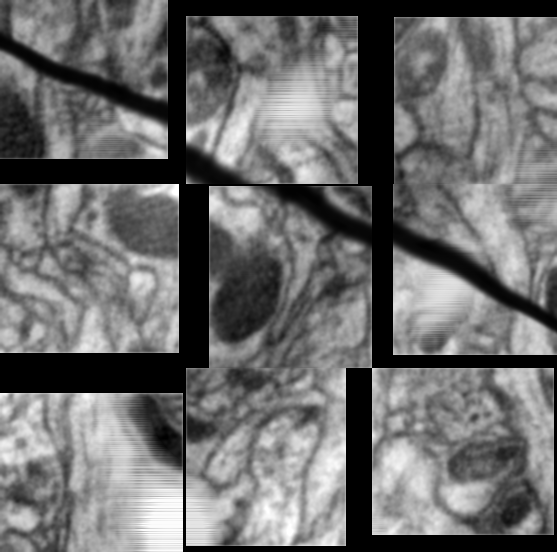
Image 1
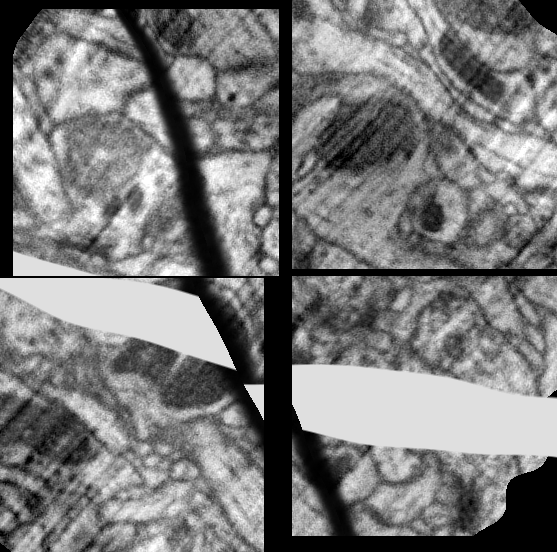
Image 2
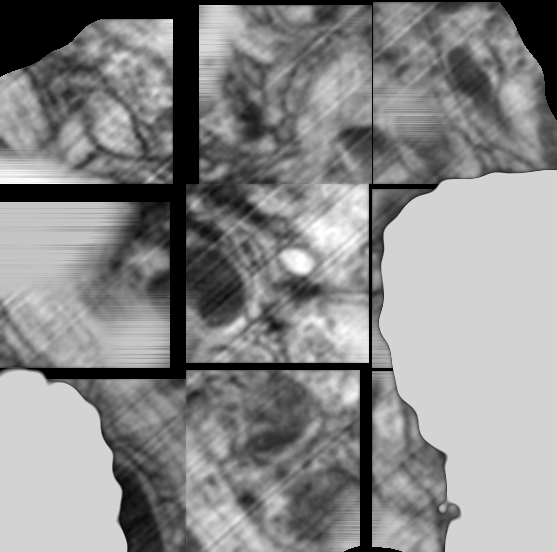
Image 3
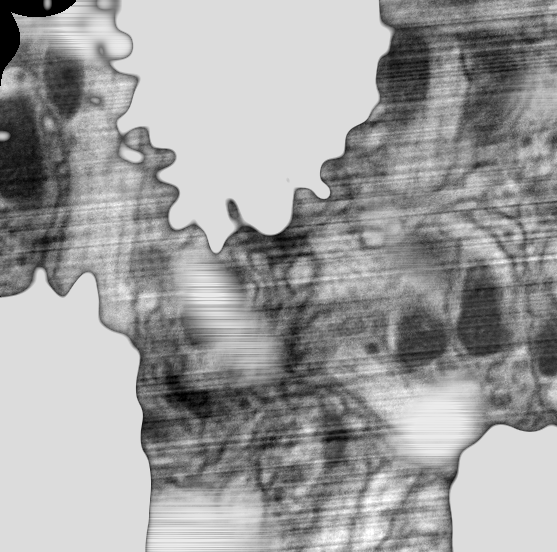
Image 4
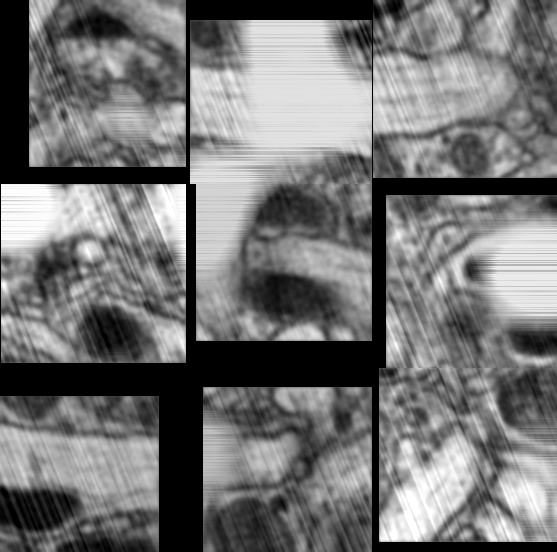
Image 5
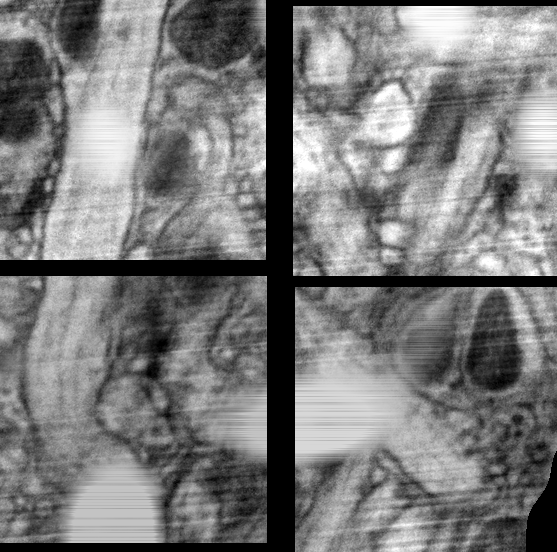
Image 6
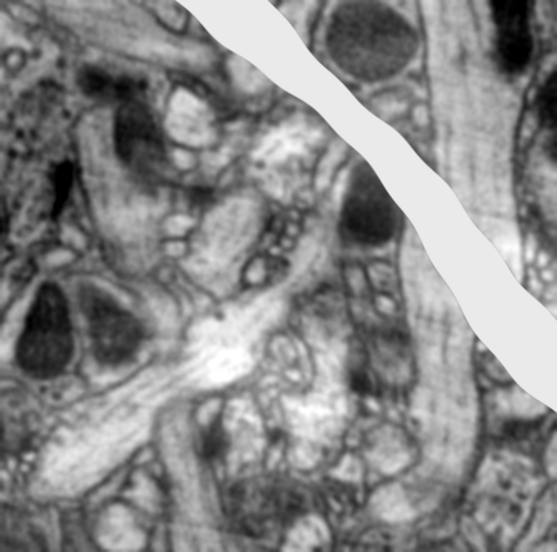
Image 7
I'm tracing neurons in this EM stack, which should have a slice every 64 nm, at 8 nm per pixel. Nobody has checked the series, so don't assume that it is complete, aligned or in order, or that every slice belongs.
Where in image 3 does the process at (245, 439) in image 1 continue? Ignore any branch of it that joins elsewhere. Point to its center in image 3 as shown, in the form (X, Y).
(111, 125)

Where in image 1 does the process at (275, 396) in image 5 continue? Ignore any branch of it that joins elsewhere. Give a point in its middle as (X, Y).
(398, 129)

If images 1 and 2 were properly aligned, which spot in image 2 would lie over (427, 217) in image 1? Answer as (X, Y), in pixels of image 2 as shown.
(314, 102)

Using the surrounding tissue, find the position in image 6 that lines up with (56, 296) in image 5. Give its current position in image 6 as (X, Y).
(242, 220)

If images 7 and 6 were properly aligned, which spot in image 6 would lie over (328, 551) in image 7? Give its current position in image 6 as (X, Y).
(169, 517)

